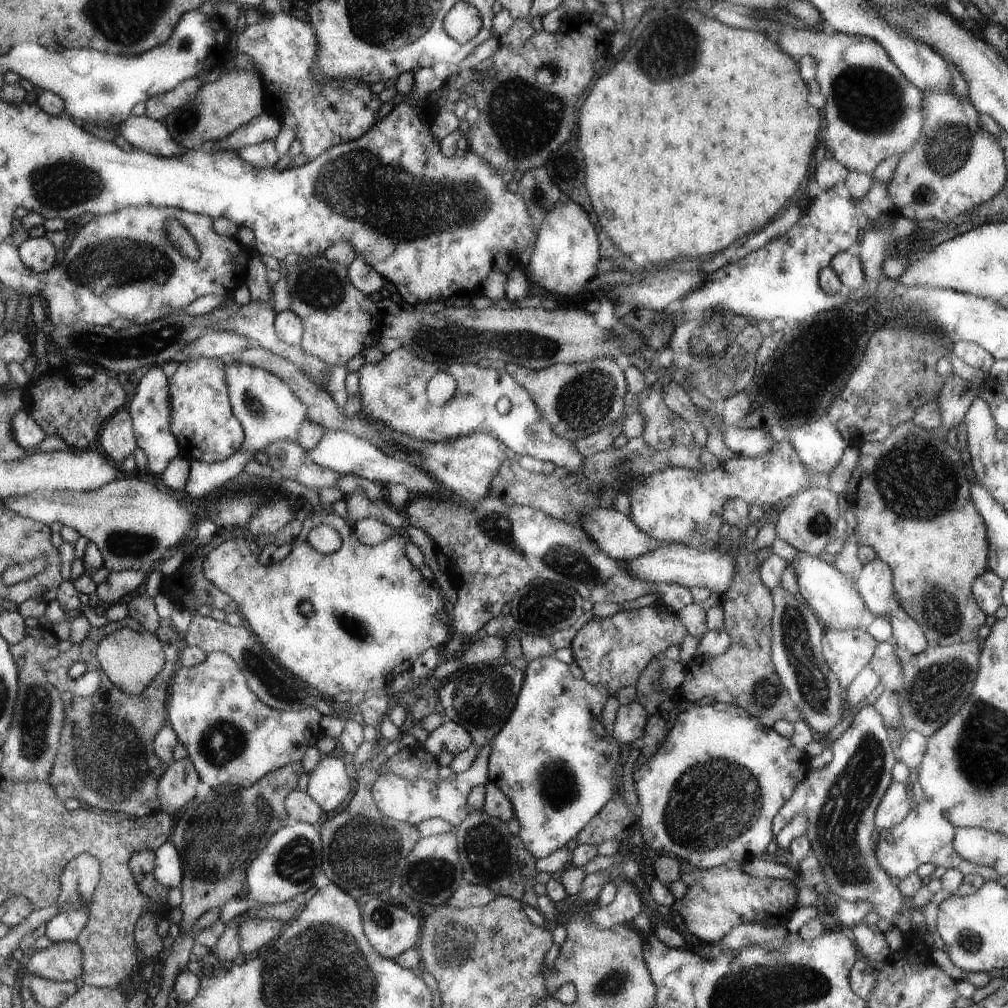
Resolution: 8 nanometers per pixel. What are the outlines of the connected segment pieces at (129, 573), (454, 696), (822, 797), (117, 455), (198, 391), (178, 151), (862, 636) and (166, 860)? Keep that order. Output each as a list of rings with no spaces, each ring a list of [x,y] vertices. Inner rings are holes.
[[[124,570],[120,573],[110,572],[107,580],[98,585],[94,601],[113,605],[121,598],[133,594],[143,582],[146,582],[149,573],[138,570]]]
[[[509,663],[472,666],[446,685],[438,686],[438,697],[444,708],[443,715],[447,720],[464,726],[473,735],[473,745],[479,749],[492,739],[492,736],[508,719],[520,691],[523,677],[523,671]]]
[[[869,704],[854,712],[845,724],[842,734],[831,744],[831,752],[832,759],[821,768],[807,772],[793,789],[793,794],[773,815],[772,833],[775,834],[791,817],[803,813],[807,821],[804,833],[810,842],[810,854],[814,854],[818,860],[829,892],[846,901],[867,899],[873,903],[873,912],[879,918],[890,920],[893,925],[893,918],[899,914],[904,896],[899,893],[896,886],[889,883],[889,877],[874,861],[876,830],[873,817],[880,798],[889,786],[893,764],[898,761],[898,750],[890,745],[881,716]]]
[[[129,409],[118,410],[102,428],[98,440],[106,456],[113,463],[122,463],[137,450],[138,440],[133,428],[132,414]]]
[[[193,357],[183,361],[170,381],[171,430],[177,437],[180,454],[192,462],[198,460],[214,465],[231,458],[243,446],[245,431],[233,412],[222,357]]]
[[[146,114],[130,115],[119,126],[119,135],[135,149],[162,157],[176,157],[187,152],[170,135],[163,121],[149,118]]]
[[[847,627],[840,631],[825,630],[820,640],[823,660],[845,690],[855,675],[868,664],[876,642],[866,631]]]
[[[171,840],[156,850],[156,879],[169,888],[180,886],[185,878],[182,854]]]

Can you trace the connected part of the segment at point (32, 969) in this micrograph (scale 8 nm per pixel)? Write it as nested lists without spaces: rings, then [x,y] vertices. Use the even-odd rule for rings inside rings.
[[[77,941],[53,943],[49,948],[36,950],[24,962],[25,972],[31,976],[73,982],[84,973],[84,950]]]

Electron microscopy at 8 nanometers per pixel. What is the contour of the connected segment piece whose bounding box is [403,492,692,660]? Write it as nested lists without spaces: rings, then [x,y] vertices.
[[[488,492],[481,497],[472,507],[459,502],[455,496],[448,498],[432,497],[431,495],[415,494],[403,508],[407,513],[409,523],[426,532],[433,539],[438,552],[443,552],[451,561],[461,554],[459,560],[455,560],[455,568],[459,578],[463,578],[463,586],[469,594],[458,593],[457,601],[452,605],[451,627],[453,630],[452,640],[443,645],[436,657],[453,657],[461,653],[464,648],[477,635],[481,634],[481,628],[488,620],[500,614],[503,604],[509,603],[514,594],[539,577],[547,581],[558,582],[572,588],[579,594],[583,601],[589,602],[616,602],[623,604],[638,596],[657,592],[661,596],[661,602],[665,607],[677,612],[680,608],[688,605],[692,599],[687,587],[678,584],[646,583],[639,581],[626,570],[626,562],[614,561],[603,554],[595,543],[578,526],[573,526],[561,519],[551,518],[548,514],[535,510],[530,506],[504,505],[497,497]]]

